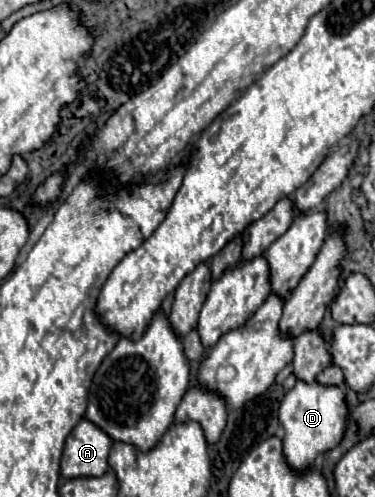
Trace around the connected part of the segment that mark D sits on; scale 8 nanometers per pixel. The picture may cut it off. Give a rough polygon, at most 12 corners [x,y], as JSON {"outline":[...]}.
{"outline":[[302,379],[280,403],[284,455],[296,471],[336,447],[344,391]]}

